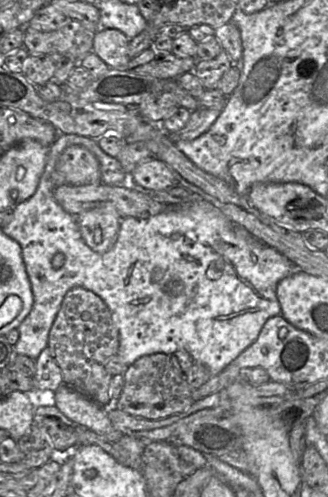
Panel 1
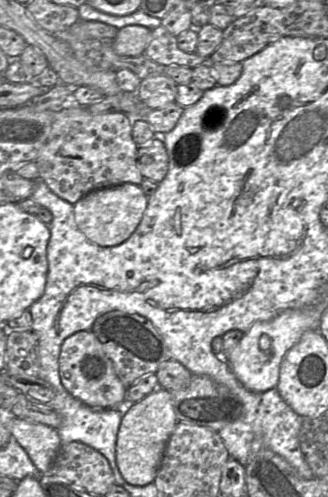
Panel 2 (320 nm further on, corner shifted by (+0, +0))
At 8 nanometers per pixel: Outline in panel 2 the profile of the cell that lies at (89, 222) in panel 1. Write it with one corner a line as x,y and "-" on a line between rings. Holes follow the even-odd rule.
123,183
88,192
73,204
73,212
77,227
90,242
99,246
116,246
134,233
147,206
148,196
140,185

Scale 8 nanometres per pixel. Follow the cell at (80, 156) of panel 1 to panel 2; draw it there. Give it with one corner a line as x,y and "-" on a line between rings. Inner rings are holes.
71,105
55,113
49,137
35,162
40,179
53,193
73,205
88,192
99,188
123,183
140,185
144,176
137,164
138,147
132,138
132,117
123,112
92,114
86,107

